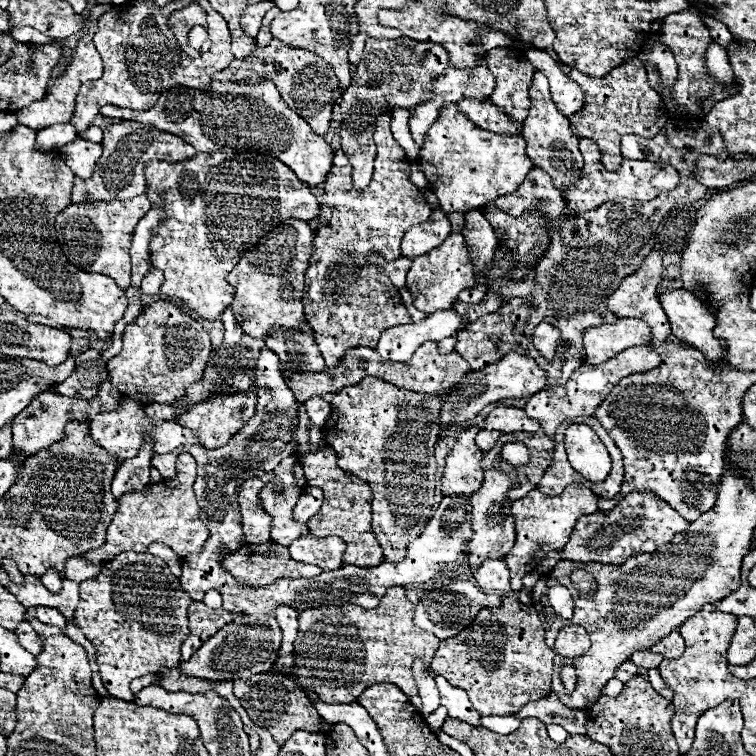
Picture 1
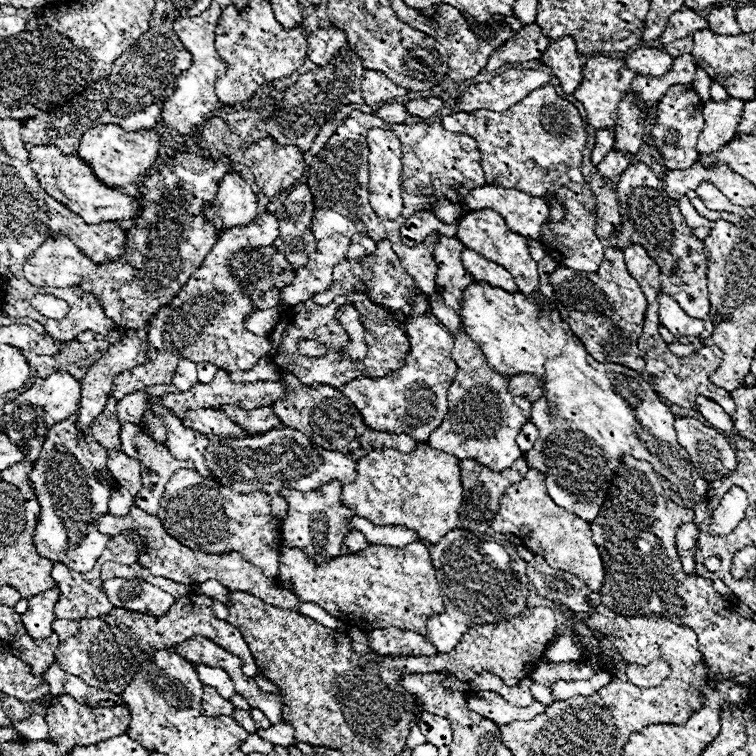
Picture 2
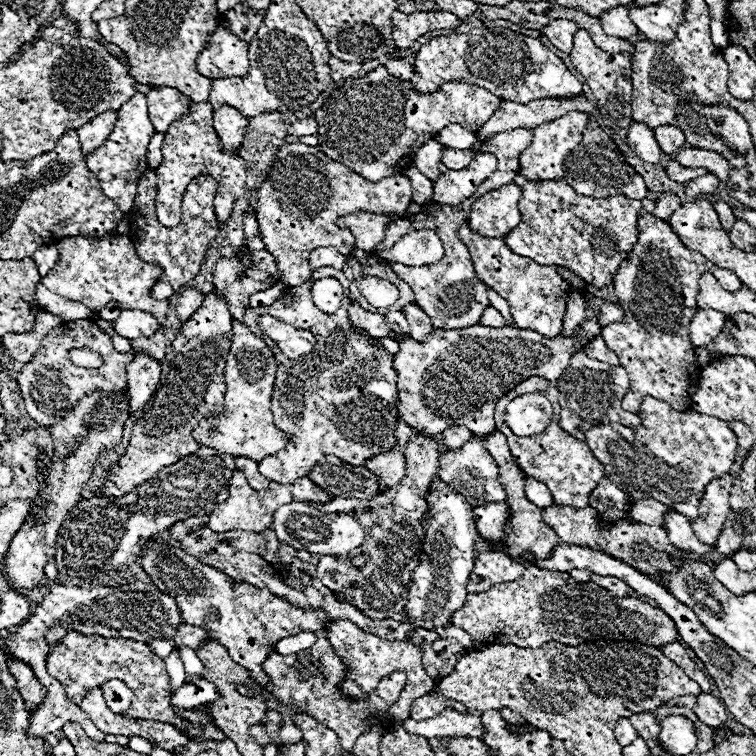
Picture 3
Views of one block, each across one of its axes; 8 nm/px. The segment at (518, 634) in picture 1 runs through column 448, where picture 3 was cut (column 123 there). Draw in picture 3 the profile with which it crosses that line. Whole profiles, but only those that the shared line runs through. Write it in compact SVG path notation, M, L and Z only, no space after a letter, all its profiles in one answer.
M68 632L62 642L52 644L50 654L46 658L46 670L50 676L56 676L60 684L64 686L66 696L74 700L74 704L80 704L88 688L100 688L104 682L118 678L122 680L132 692L134 698L131 707L127 710L125 718L127 719L146 719L158 720L164 724L172 724L178 730L184 732L184 736L192 738L202 738L202 740L224 740L226 736L218 730L218 726L212 722L212 716L204 706L196 708L174 708L170 698L170 678L164 668L162 658L150 652L148 644L136 642L136 640L126 640L126 638L104 638L98 634L84 636L80 632Z

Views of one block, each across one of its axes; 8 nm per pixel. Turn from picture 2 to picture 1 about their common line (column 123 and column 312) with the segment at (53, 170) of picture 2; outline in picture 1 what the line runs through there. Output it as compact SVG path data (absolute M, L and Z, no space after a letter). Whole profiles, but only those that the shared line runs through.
M198 152L192 160L184 160L184 162L160 162L160 160L152 160L146 164L146 194L148 198L154 202L158 198L158 194L164 196L164 210L166 210L166 218L162 220L156 238L152 240L152 266L164 272L164 284L160 288L162 296L166 296L168 300L178 302L182 308L196 312L200 318L204 320L216 320L232 302L232 286L226 282L226 276L232 272L232 266L238 264L238 260L242 258L242 252L246 252L246 248L252 248L254 244L258 244L258 240L262 240L262 236L268 236L278 224L282 224L286 218L296 218L296 220L312 220L320 214L320 204L316 200L316 196L310 192L310 188L298 180L298 176L294 176L294 172L290 168L286 168L286 164L282 164L280 160L274 160L274 156L266 156L266 154L258 154L258 152Z

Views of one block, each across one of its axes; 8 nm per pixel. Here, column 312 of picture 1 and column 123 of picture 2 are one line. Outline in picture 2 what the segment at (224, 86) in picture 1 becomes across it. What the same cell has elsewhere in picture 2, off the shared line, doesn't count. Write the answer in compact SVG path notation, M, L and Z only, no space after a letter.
M100 124L82 136L78 156L92 168L94 176L102 184L116 188L126 184L138 184L140 178L154 166L158 148L160 140L154 130L124 132L116 124Z

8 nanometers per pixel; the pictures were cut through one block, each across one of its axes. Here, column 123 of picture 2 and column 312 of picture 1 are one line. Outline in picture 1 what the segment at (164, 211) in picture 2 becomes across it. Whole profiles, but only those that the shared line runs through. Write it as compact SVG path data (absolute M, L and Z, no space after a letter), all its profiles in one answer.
M382 114L376 122L374 140L378 146L376 162L374 162L374 176L366 190L354 190L350 182L350 174L346 174L344 160L332 160L332 170L324 182L324 194L320 198L320 224L316 228L314 238L314 254L310 258L310 266L306 270L306 288L302 296L306 320L310 328L314 330L314 338L318 342L318 348L326 360L326 368L332 372L336 364L342 360L344 352L356 346L370 346L374 348L378 344L380 334L386 328L410 324L412 318L406 310L406 306L400 300L400 290L390 282L390 278L378 270L368 270L364 258L372 248L382 252L382 256L392 262L400 258L400 242L408 228L418 226L426 222L432 214L432 208L426 204L426 198L422 192L408 180L410 174L410 160L406 158L406 152L398 146L398 142L392 138L390 132L390 114Z

